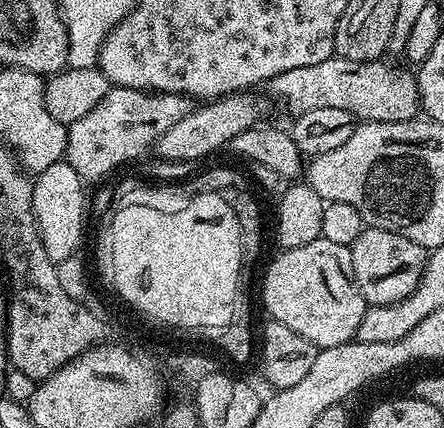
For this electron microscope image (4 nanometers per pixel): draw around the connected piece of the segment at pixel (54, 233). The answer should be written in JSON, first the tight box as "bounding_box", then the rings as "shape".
{"bounding_box":[33,159,87,262],"shape":[[[66,159],[57,161],[49,170],[41,170],[33,180],[33,214],[45,246],[45,254],[60,262],[76,255],[83,244],[83,211],[87,200],[83,197],[85,181]]]}

